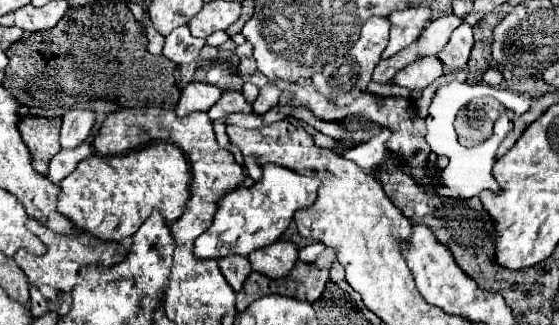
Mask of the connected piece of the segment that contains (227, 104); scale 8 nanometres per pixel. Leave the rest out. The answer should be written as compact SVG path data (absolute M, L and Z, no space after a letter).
M227 92L209 108L207 116L211 120L217 120L217 118L223 118L231 112L253 112L253 108L245 98L237 98L237 96L233 96L233 92Z

